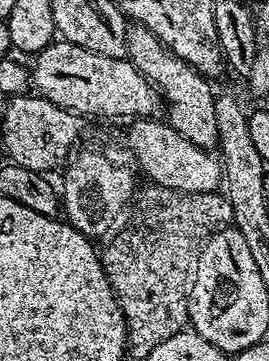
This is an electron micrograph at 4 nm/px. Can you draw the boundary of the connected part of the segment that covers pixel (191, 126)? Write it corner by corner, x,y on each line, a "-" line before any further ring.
136,25
128,33
127,58
132,60
148,79
162,93
166,104
166,121
186,141
194,141
194,145
212,149
219,144
218,116
214,113
214,101
217,92
207,78
195,71
186,61
182,61
174,52
168,50
150,29

